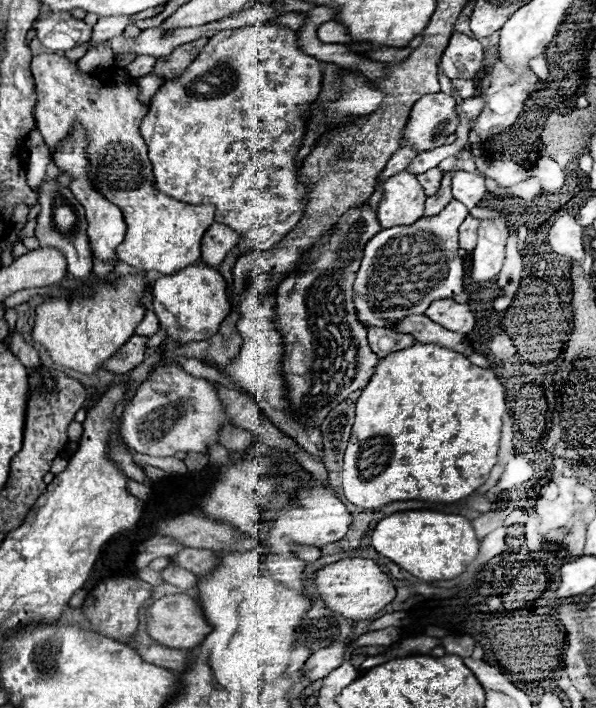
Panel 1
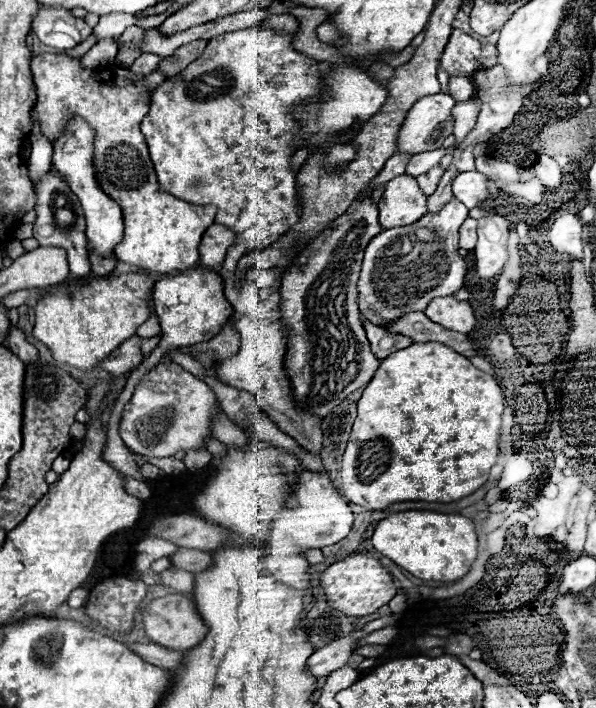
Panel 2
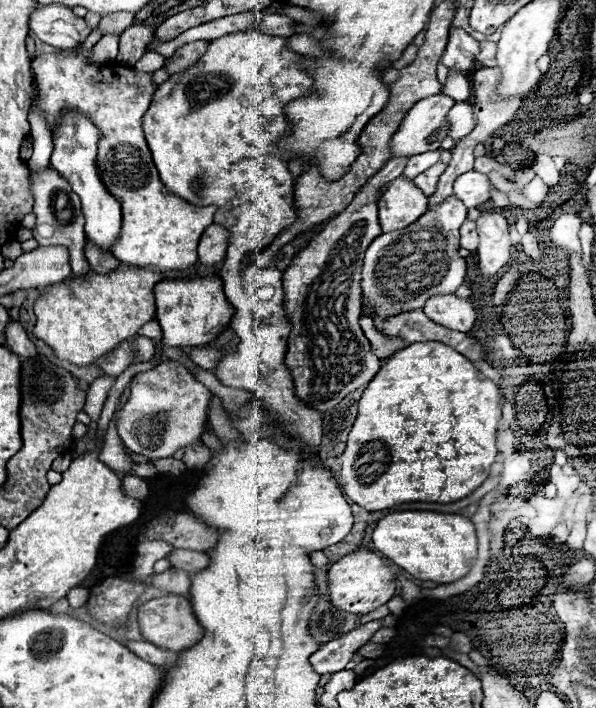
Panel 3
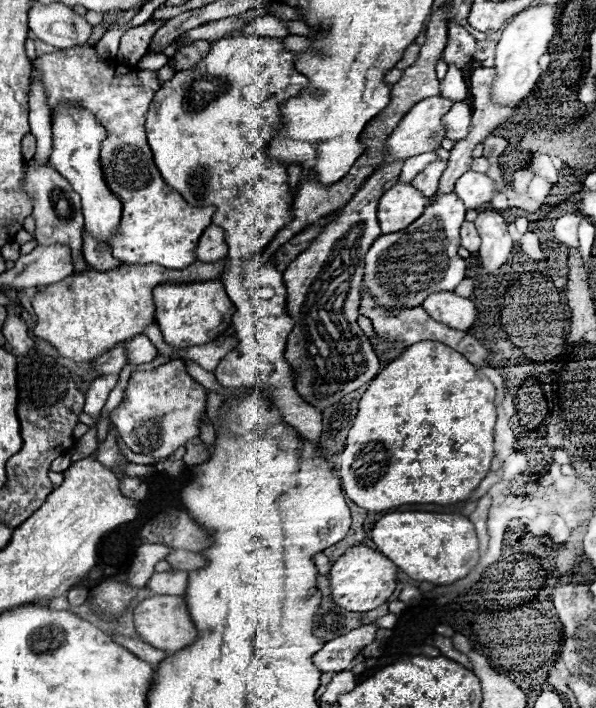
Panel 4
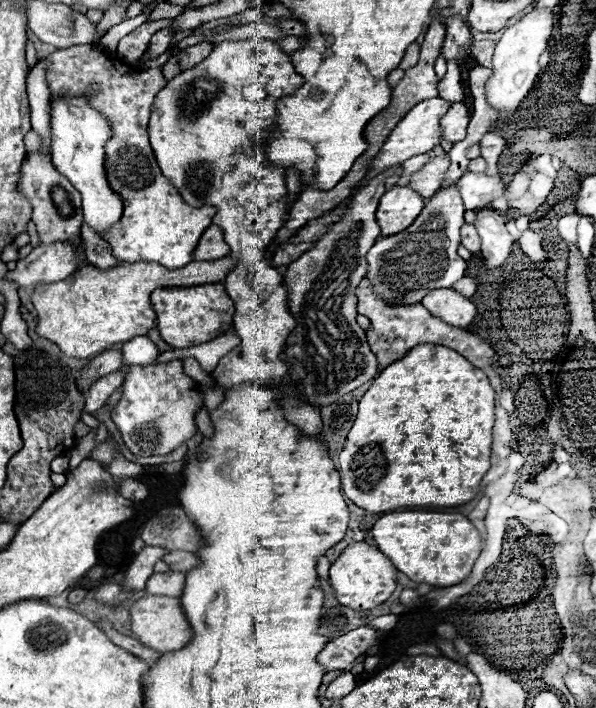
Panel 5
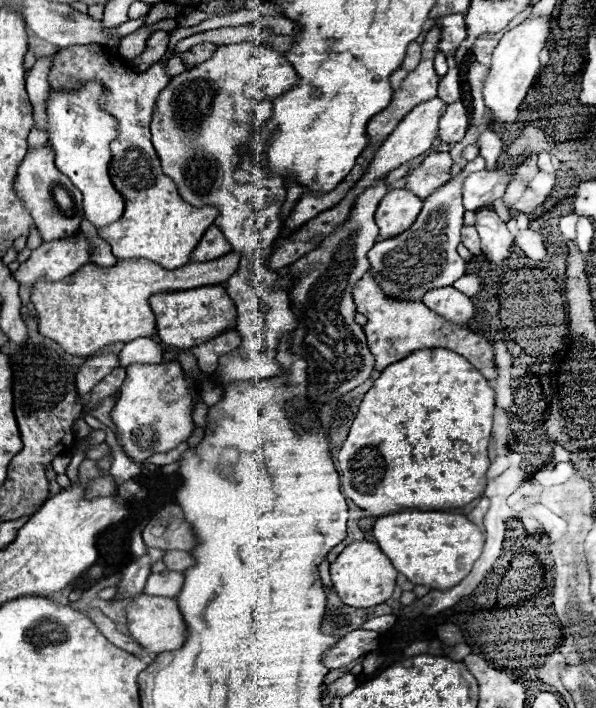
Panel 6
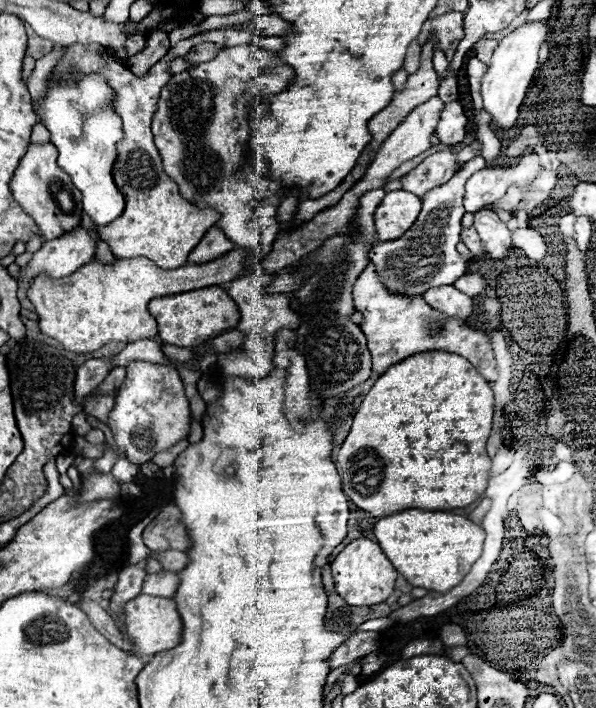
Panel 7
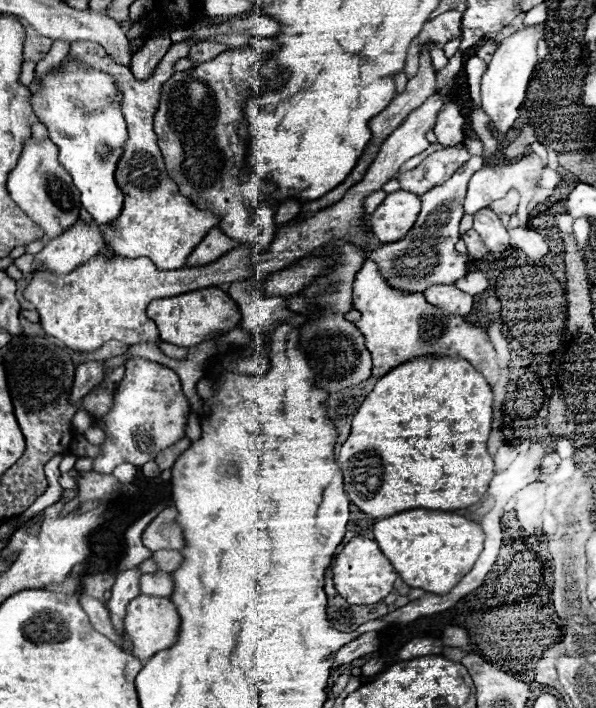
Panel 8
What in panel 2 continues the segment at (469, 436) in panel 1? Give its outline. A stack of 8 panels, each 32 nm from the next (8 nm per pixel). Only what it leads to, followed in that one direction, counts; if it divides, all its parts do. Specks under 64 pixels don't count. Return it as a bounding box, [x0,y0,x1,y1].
[342,342,504,510]

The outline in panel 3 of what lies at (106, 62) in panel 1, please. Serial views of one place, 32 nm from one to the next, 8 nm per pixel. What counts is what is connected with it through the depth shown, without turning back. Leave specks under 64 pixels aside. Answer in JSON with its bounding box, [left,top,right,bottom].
[92,34,120,62]

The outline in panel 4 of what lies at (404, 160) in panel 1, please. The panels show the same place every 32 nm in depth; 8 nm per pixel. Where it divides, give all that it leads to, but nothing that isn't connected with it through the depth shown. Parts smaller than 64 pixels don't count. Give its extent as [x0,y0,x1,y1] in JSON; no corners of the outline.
[284,162,404,410]

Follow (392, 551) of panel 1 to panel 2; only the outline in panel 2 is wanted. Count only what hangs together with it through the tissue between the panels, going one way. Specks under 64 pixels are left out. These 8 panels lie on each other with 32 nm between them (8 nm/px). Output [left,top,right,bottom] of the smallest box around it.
[372,512,478,582]

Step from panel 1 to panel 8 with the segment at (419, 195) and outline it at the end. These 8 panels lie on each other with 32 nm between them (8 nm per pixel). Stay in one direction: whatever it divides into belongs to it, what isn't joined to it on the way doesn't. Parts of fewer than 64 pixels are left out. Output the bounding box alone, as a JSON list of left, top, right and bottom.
[372,192,420,242]

